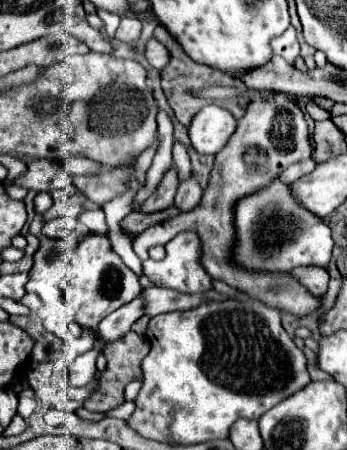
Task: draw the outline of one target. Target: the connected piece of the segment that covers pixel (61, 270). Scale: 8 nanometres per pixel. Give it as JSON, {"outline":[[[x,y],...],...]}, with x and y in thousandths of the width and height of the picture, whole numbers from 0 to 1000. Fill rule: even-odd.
{"outline":[[[268,516],[262,527],[228,540],[205,576],[182,576],[182,567],[170,567],[164,580],[130,593],[130,607],[110,611],[110,622],[89,618],[78,627],[72,644],[75,653],[58,671],[84,687],[118,684],[121,660],[173,660],[173,684],[207,682],[222,691],[216,713],[228,722],[280,736],[280,718],[320,691],[383,669],[401,656],[406,633],[395,611],[326,558],[314,527]]]}

